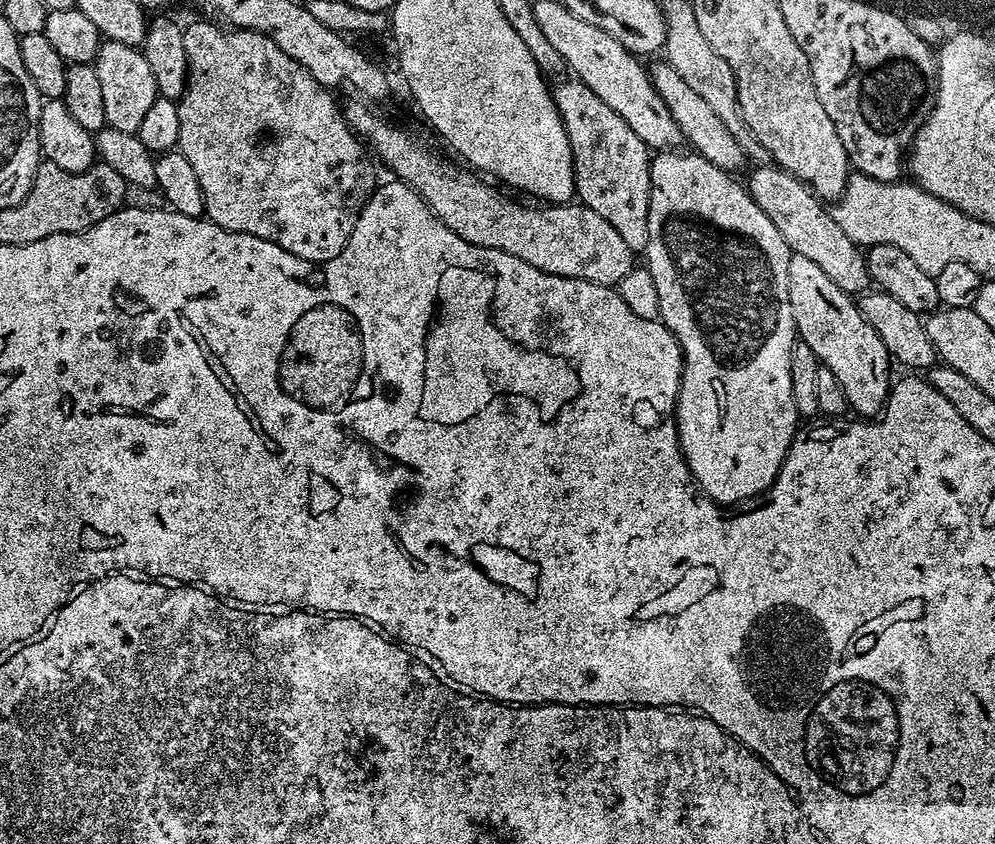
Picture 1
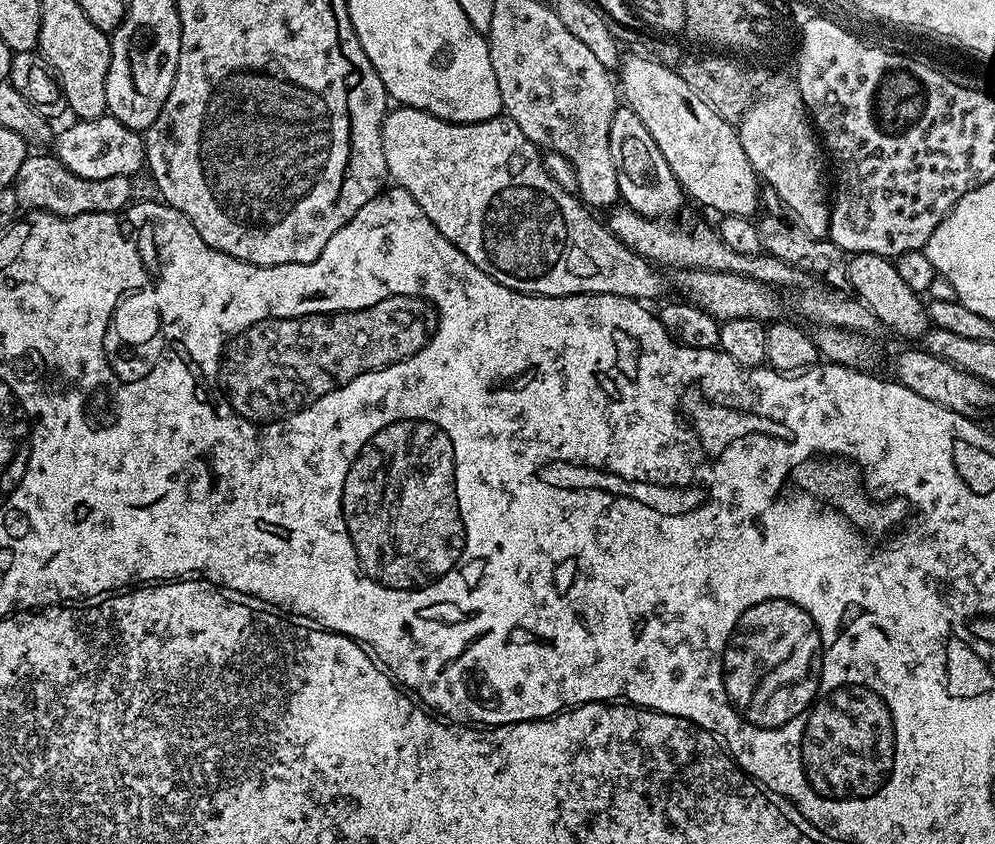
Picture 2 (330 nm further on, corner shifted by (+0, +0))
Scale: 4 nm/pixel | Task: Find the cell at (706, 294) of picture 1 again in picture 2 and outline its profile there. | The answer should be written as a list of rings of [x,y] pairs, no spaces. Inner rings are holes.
[[[627,106],[617,107],[614,118],[610,122],[610,155],[614,158],[614,170],[618,170],[620,200],[627,207],[643,216],[672,218],[672,215],[683,206],[684,200],[686,201],[684,187],[670,170],[670,162],[666,162],[666,158],[662,158],[662,150],[658,150],[654,138],[650,138],[650,130],[646,130],[646,126],[642,126],[638,114],[634,114]]]

